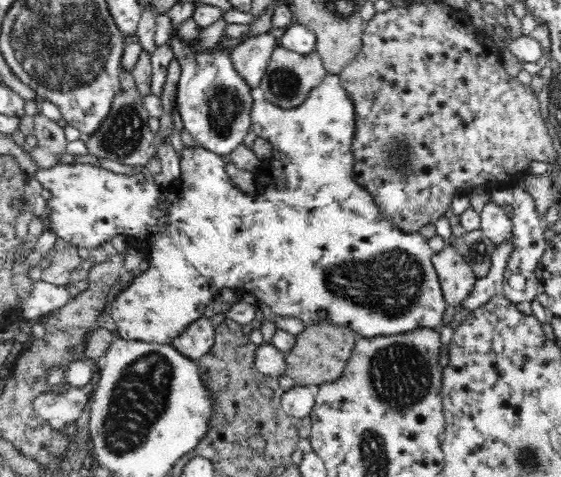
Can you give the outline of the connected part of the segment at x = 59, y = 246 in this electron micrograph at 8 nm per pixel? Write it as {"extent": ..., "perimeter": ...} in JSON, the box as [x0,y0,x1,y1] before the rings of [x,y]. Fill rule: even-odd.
{"extent":[36,240,82,285],"perimeter":[[[58,240],[55,243],[52,263],[40,269],[36,274],[44,281],[54,285],[65,285],[69,281],[70,271],[79,267],[82,259],[78,257],[77,249],[68,243]]]}

